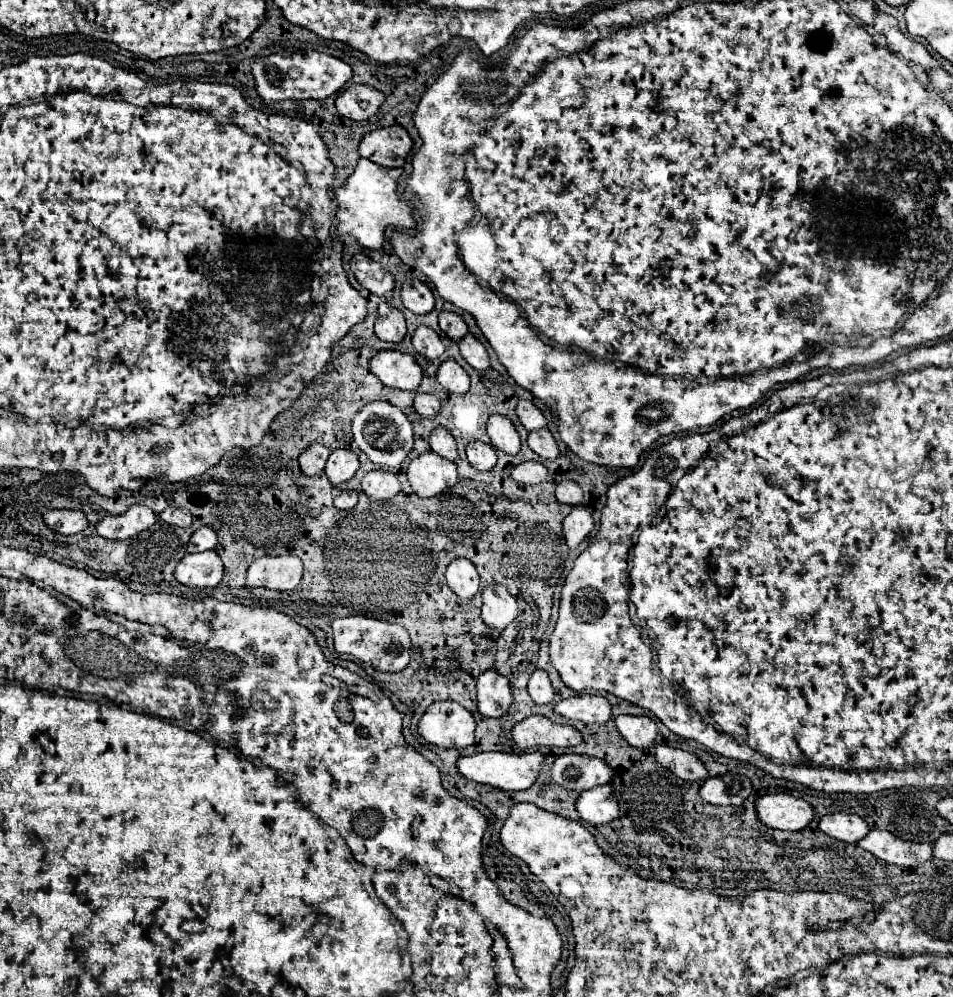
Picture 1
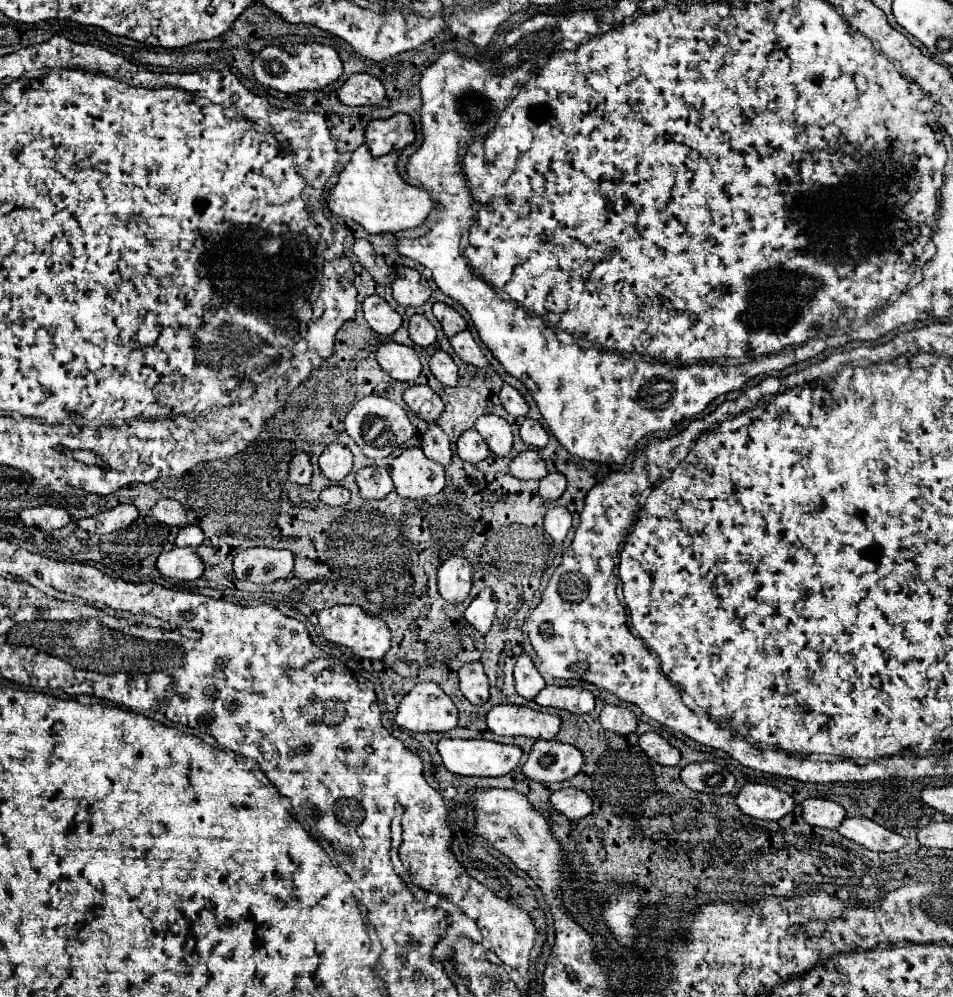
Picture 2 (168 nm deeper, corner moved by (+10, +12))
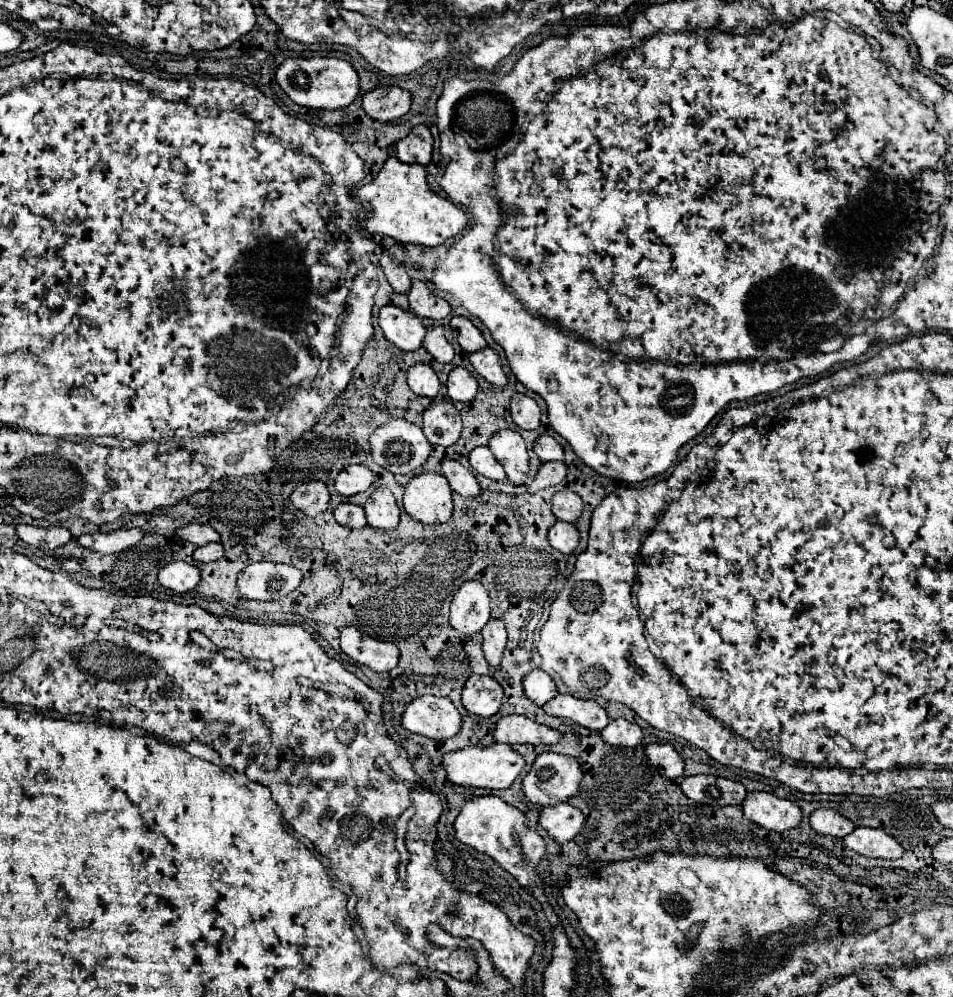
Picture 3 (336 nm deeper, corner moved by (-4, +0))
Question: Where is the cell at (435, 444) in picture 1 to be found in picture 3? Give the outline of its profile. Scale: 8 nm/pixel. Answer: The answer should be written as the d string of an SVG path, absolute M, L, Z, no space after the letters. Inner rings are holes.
M444 460L442 462L442 474L446 476L450 488L454 492L458 492L460 496L474 498L474 496L480 494L480 486L478 486L476 476L468 468L464 468L460 462L456 462L456 460Z

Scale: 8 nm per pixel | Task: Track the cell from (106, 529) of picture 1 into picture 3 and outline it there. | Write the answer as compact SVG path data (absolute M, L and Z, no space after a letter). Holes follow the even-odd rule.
M122 528L122 530L114 530L114 532L108 532L108 534L102 534L102 532L96 532L96 534L82 534L78 538L78 544L88 548L88 550L94 550L94 552L100 552L100 554L116 554L116 552L122 552L134 544L138 544L142 540L144 532L140 528Z

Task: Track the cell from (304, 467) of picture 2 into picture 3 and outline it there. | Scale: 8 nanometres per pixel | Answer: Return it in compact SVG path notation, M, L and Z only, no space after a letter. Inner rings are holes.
M312 480L312 482L304 482L300 484L292 494L290 494L292 504L304 512L306 516L318 516L322 512L328 510L328 502L330 502L330 492L326 488L324 482L320 480Z

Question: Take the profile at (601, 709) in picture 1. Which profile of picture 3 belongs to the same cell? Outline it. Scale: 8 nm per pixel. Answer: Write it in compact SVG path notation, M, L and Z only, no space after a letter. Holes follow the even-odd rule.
M556 694L550 702L546 702L542 706L542 710L550 716L570 718L576 724L580 724L588 730L596 730L596 732L606 728L606 722L610 722L610 718L606 716L606 710L602 706L598 706L592 700L580 700L572 694Z

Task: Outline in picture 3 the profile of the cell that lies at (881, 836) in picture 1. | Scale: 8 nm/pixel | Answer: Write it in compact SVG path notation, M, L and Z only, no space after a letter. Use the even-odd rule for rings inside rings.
M856 828L844 836L844 844L854 852L872 858L895 860L904 854L904 848L880 828Z

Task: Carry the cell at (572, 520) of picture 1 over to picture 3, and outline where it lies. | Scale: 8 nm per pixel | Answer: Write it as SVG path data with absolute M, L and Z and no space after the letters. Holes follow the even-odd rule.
M556 522L550 532L548 532L548 540L550 540L550 546L562 554L572 554L578 546L578 530L574 524L566 524L566 522Z

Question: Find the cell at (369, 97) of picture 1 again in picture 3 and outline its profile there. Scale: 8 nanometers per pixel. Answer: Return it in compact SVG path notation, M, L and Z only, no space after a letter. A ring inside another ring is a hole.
M378 86L364 94L362 106L366 114L374 120L396 120L410 110L412 94L398 86Z

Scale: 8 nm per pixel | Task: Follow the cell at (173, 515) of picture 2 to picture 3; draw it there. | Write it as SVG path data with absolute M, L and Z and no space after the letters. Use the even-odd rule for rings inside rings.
M188 524L180 530L176 530L176 536L192 542L194 546L206 546L210 542L220 542L220 534L214 528L202 526L202 524Z

